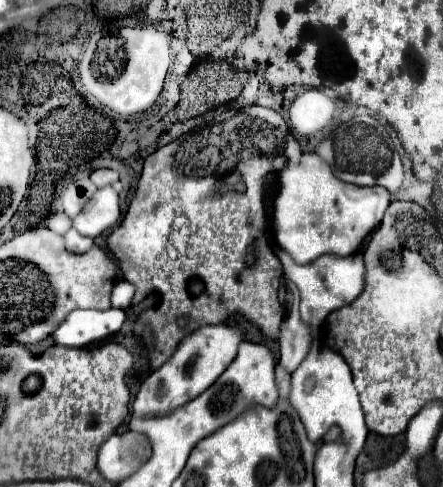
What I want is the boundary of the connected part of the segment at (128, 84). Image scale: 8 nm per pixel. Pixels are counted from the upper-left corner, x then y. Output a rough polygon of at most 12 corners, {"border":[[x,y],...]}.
{"border":[[167,34],[91,36],[91,96],[121,116],[149,110],[171,60]]}

